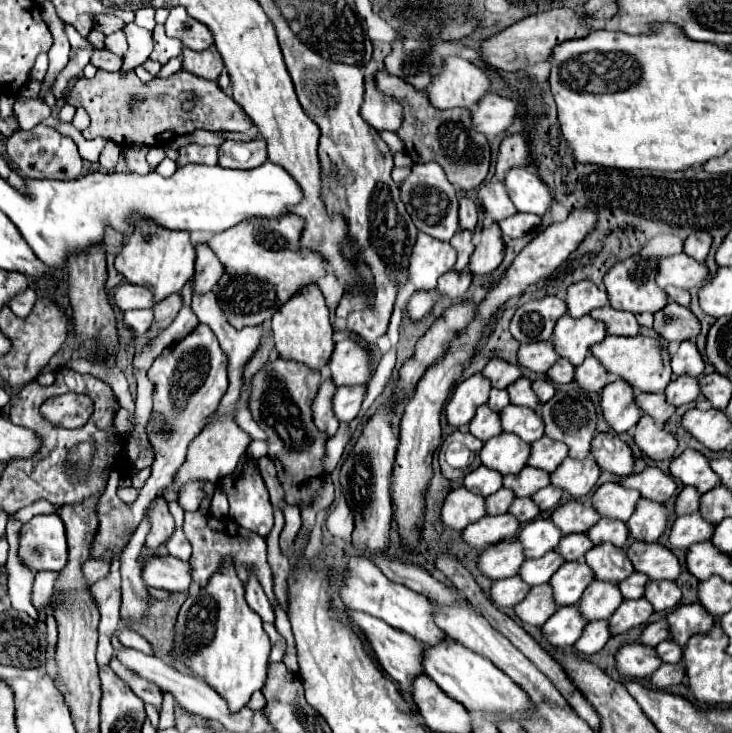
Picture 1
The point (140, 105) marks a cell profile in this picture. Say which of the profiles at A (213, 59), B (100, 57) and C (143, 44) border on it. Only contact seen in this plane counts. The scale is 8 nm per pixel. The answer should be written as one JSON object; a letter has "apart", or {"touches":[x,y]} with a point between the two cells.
{"A":{"touches":[198,76]},"B":{"touches":[108,71]},"C":{"touches":[126,72]}}

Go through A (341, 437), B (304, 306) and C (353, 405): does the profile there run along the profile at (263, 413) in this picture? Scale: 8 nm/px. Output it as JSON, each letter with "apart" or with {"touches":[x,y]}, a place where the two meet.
{"A":{"touches":[325,455]},"B":{"touches":[297,362]},"C":"apart"}

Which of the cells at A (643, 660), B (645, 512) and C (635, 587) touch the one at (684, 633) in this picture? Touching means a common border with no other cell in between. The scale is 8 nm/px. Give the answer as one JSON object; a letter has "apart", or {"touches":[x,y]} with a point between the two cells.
{"A":"apart","B":"apart","C":"apart"}

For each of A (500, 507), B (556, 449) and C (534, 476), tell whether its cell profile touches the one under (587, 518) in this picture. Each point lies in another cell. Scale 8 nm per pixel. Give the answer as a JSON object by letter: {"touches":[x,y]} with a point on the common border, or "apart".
{"A":"apart","B":"apart","C":"apart"}

